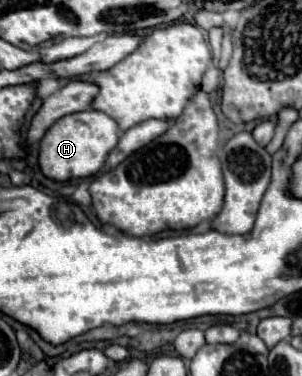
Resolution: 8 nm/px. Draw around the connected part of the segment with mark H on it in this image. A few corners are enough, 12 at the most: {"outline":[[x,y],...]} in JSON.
{"outline":[[103,111],[61,117],[41,139],[53,181],[91,177],[119,141]]}

